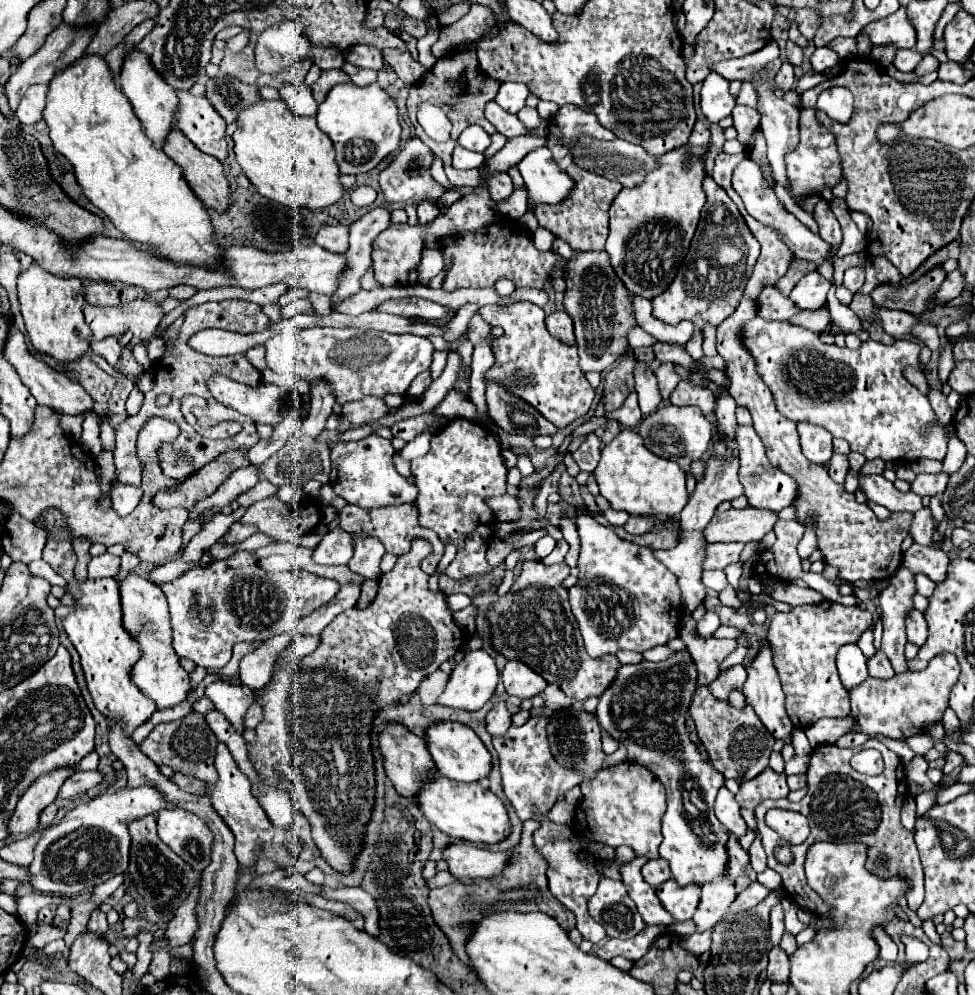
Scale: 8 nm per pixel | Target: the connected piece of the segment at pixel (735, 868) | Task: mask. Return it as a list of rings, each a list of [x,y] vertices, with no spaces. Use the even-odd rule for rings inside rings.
[[[730,835],[728,841],[728,877],[738,879],[744,873],[744,867],[750,863],[748,853],[738,845],[738,841],[734,839],[734,835]]]

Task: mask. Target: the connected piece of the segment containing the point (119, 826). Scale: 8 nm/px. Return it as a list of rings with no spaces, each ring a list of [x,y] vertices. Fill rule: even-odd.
[[[140,785],[136,789],[126,787],[80,803],[70,809],[60,823],[48,825],[40,835],[34,847],[34,861],[28,867],[32,887],[52,895],[78,895],[124,873],[128,869],[128,849],[132,841],[128,825],[168,807],[174,809],[176,805],[164,801],[164,795],[152,785]]]

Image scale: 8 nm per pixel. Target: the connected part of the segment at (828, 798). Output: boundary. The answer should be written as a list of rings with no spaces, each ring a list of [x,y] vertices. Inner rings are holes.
[[[869,738],[864,745],[865,748],[873,748],[884,755],[884,771],[878,777],[868,777],[862,775],[858,771],[854,771],[850,767],[850,757],[852,757],[852,749],[840,749],[840,747],[820,747],[812,753],[810,763],[808,763],[808,793],[806,797],[799,802],[791,802],[787,798],[778,800],[764,800],[756,807],[756,819],[758,819],[758,829],[762,833],[762,843],[768,855],[768,867],[774,869],[776,873],[780,873],[782,877],[782,887],[786,891],[786,895],[796,903],[802,905],[800,909],[806,911],[822,911],[822,901],[818,901],[820,897],[816,895],[816,891],[812,891],[806,883],[804,877],[804,859],[806,859],[806,851],[810,845],[818,843],[818,841],[832,841],[832,843],[864,843],[868,847],[868,858],[866,868],[868,871],[884,878],[899,875],[902,879],[906,879],[910,883],[910,889],[906,891],[906,901],[910,905],[910,909],[918,909],[924,901],[924,875],[922,875],[922,865],[920,865],[920,857],[918,857],[918,849],[914,845],[914,837],[912,831],[908,831],[902,823],[900,823],[900,809],[902,803],[908,797],[908,781],[904,775],[904,765],[898,759],[896,753],[892,753],[884,743],[880,743],[876,738]],[[772,808],[780,809],[796,809],[798,813],[806,815],[810,819],[810,837],[802,843],[802,845],[794,845],[794,863],[792,865],[780,865],[774,859],[774,847],[782,845],[784,839],[774,833],[774,829],[770,829],[764,823],[764,815],[766,811]],[[884,856],[885,863],[881,865],[875,864],[878,857]]]

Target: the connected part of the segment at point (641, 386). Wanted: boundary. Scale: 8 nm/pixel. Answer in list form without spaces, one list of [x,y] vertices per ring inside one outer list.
[[[638,361],[634,367],[634,379],[636,379],[636,395],[640,401],[640,409],[644,415],[654,413],[660,403],[662,403],[662,395],[658,389],[658,381],[656,375],[648,369],[646,363]]]

